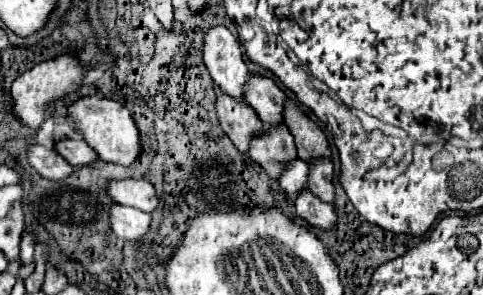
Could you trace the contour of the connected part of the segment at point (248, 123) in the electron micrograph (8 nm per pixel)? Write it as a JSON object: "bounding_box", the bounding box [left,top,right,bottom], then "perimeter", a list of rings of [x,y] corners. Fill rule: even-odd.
{"bounding_box":[214,87,264,155],"perimeter":[[[214,87],[214,91],[218,95],[216,111],[224,133],[230,137],[230,141],[240,153],[248,155],[250,141],[254,135],[264,133],[264,123],[256,117],[256,111],[246,103],[238,103],[232,97],[224,95],[220,87]]]}

